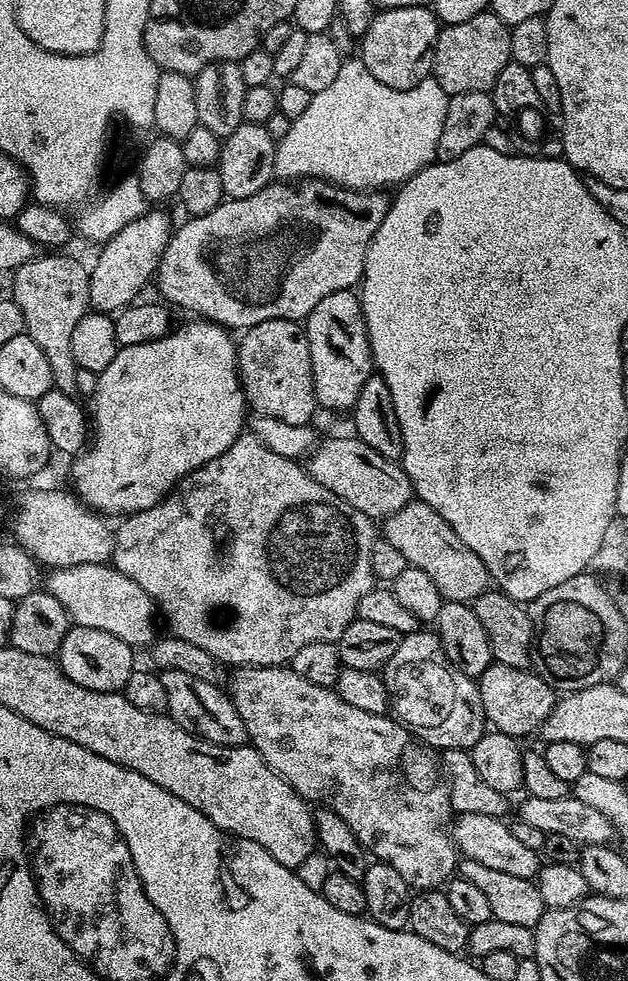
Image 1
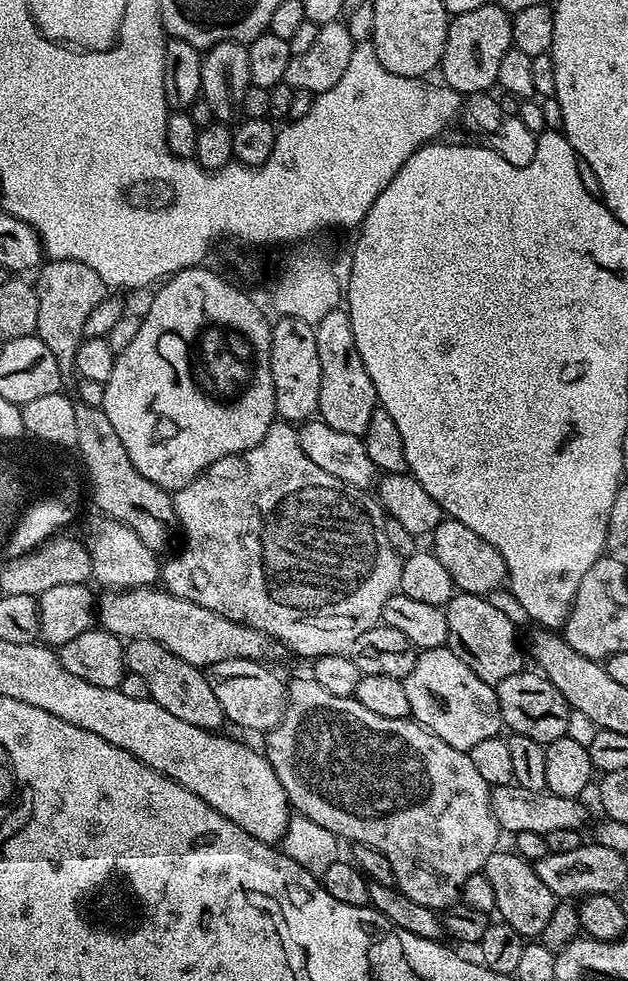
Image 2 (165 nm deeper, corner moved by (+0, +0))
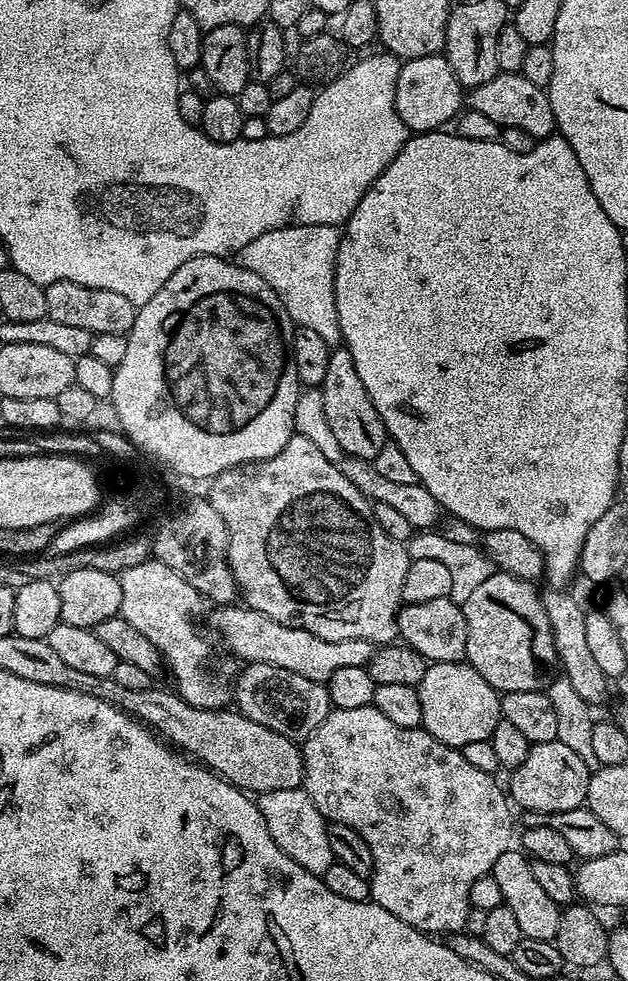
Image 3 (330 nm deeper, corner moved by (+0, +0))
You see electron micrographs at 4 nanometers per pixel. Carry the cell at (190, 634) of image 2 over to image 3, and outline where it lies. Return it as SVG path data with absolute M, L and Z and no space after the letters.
M213 607L212 628L220 635L221 642L238 659L244 660L240 662L278 666L282 670L302 674L302 678L327 682L334 674L334 670L342 670L345 666L367 665L374 651L374 645L370 640L346 638L346 642L330 642L326 638L318 638L318 634L310 634L310 630L274 622L274 618L266 618L266 614L253 608L236 607Z

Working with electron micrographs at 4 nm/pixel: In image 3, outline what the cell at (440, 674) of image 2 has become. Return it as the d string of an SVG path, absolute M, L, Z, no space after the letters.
M455 660L454 662L429 663L422 682L418 685L422 702L422 727L438 742L451 748L462 749L470 742L491 740L494 726L501 720L501 693L478 674L471 664Z

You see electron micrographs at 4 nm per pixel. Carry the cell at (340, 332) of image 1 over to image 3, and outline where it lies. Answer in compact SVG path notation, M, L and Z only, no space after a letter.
M343 346L332 348L330 362L326 365L326 378L320 393L326 406L326 422L330 422L330 430L338 446L344 451L345 457L370 462L376 457L378 450L382 450L382 446L390 443L386 426L378 410L374 410L366 386L362 386L362 378L358 378L354 358L350 358L347 348Z

